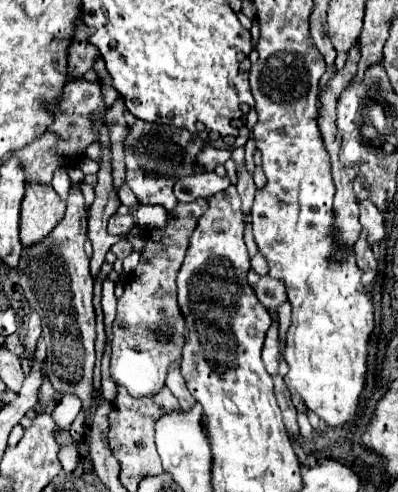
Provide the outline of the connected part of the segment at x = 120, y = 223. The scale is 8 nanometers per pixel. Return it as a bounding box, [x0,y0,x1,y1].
[108,213,134,235]

